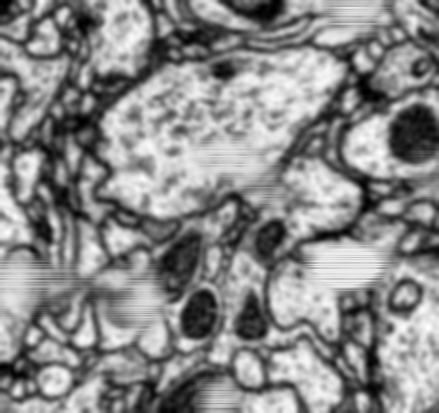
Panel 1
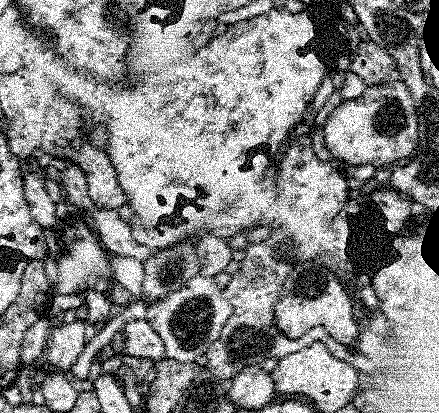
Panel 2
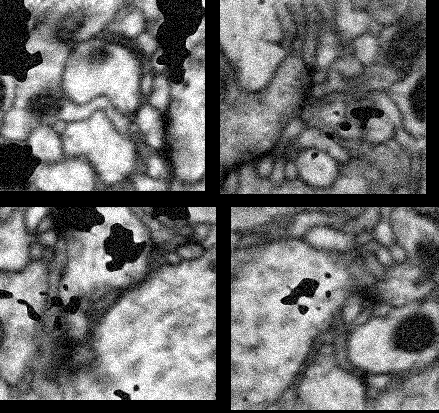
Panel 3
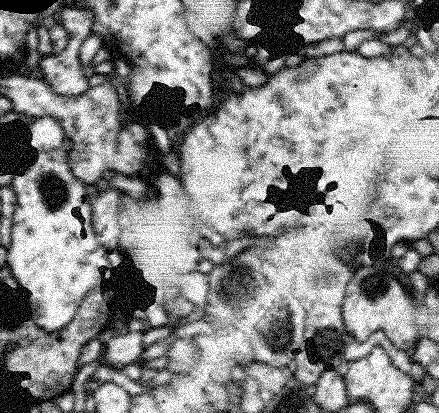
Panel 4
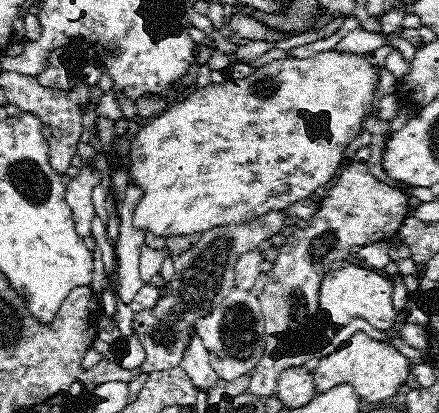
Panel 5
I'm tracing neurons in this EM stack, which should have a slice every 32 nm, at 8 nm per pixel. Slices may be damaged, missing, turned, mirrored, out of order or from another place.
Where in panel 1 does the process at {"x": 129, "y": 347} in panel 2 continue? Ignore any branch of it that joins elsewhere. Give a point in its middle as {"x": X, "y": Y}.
{"x": 154, "y": 341}

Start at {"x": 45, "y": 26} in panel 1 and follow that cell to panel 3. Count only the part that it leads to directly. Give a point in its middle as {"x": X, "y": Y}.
{"x": 10, "y": 244}

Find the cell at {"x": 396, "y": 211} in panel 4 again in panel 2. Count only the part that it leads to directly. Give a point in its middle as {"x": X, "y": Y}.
{"x": 310, "y": 194}

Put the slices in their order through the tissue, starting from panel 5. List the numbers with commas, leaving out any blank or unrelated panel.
5, 1, 3, 4, 2

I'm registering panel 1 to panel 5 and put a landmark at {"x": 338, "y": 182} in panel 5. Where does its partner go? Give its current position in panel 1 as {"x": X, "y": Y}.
{"x": 286, "y": 165}

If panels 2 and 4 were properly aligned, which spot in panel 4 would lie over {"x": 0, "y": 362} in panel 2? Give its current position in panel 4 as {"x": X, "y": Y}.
{"x": 54, "y": 371}

